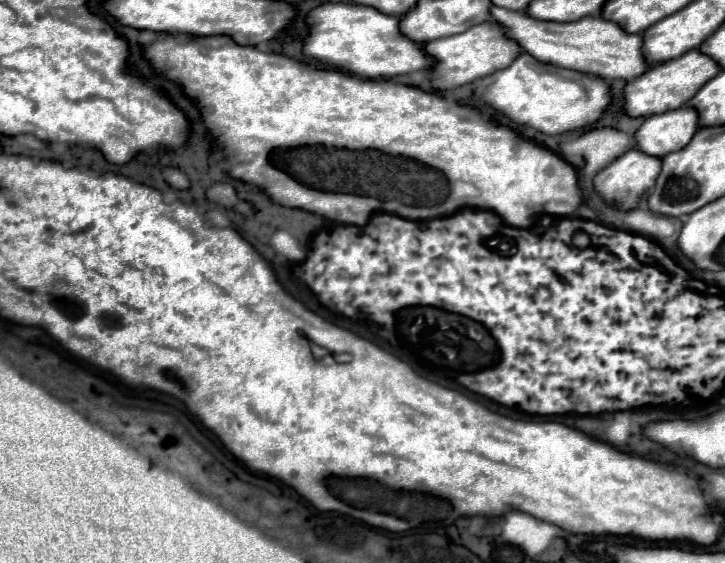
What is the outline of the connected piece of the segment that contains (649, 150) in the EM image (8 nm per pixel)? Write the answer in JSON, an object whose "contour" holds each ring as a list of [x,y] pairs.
{"contour":[[[678,108],[654,114],[634,132],[636,148],[648,156],[664,158],[678,148],[684,148],[698,130],[698,112],[694,108]]]}

